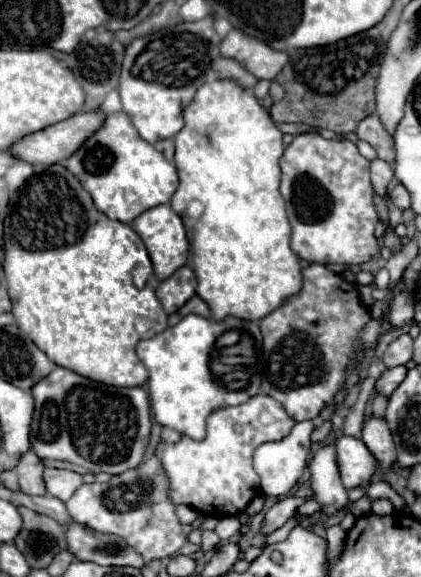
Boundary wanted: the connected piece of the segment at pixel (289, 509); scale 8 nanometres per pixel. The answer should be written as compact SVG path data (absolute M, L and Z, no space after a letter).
M286 497L282 501L278 501L276 505L272 505L268 511L266 511L266 517L264 517L264 523L262 523L262 533L264 535L270 535L272 531L276 531L278 527L282 527L294 513L296 513L296 507L302 505L306 499L298 499L298 497Z

